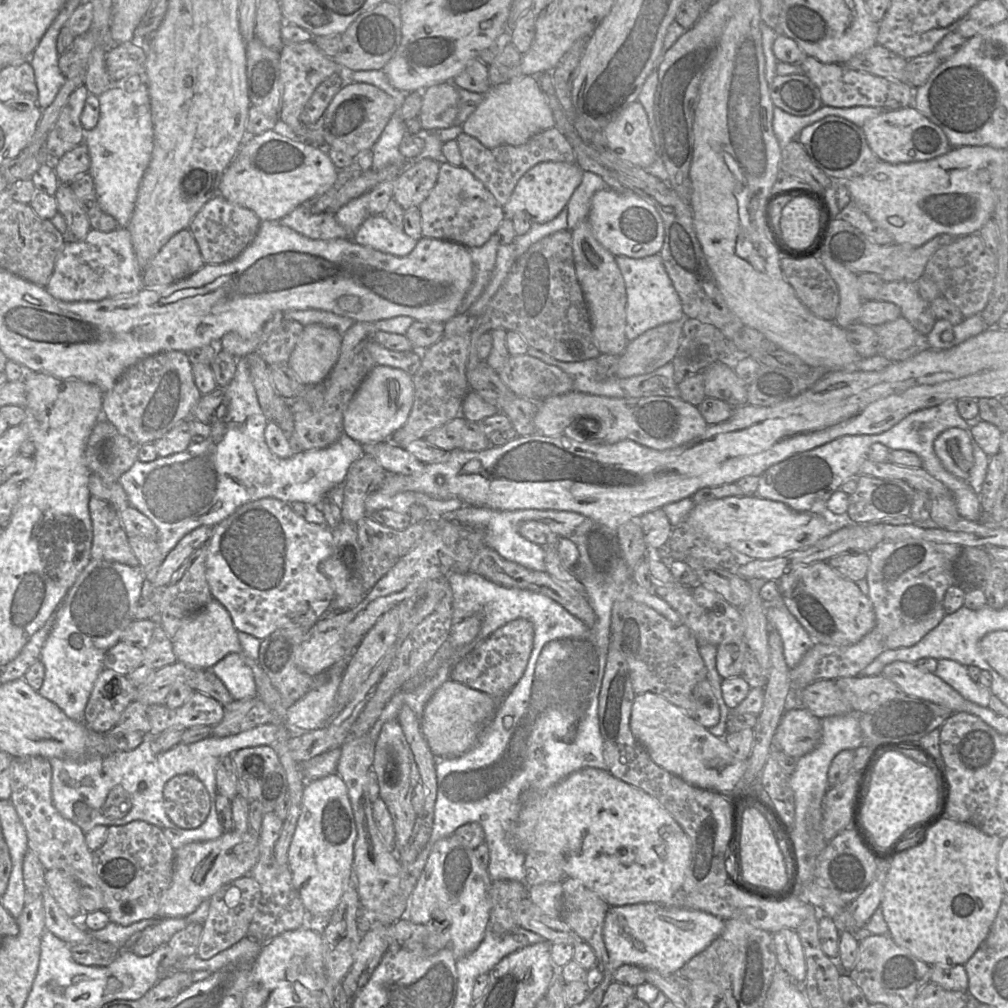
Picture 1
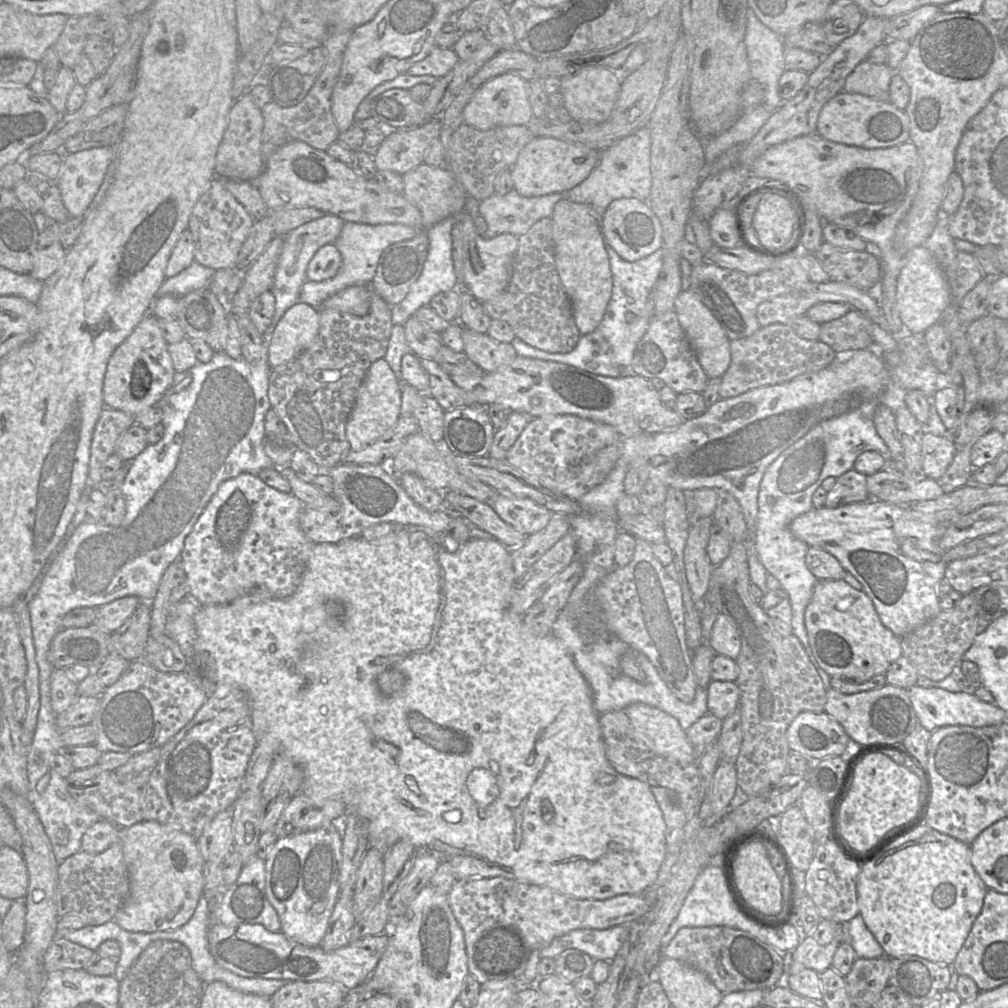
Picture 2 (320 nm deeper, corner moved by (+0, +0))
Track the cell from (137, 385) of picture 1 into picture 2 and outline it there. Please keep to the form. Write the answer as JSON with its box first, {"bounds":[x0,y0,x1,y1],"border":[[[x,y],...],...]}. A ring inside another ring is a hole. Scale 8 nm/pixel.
{"bounds":[103,308,175,417],"border":[[[149,308],[132,333],[109,358],[103,382],[104,407],[136,417],[160,401],[172,385],[175,373],[168,343],[161,333],[158,319]]]}

